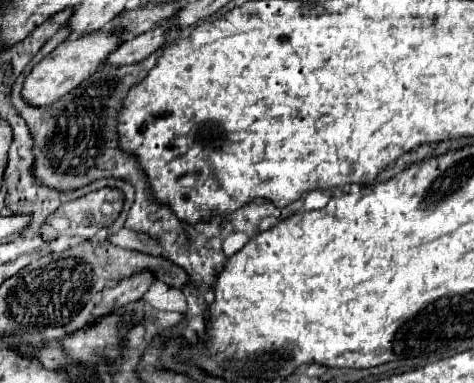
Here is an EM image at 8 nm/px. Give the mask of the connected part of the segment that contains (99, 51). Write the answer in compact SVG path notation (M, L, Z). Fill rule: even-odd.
M100 30L100 32L94 32L94 34L84 34L80 38L62 42L52 54L48 54L40 64L36 64L32 68L32 72L28 74L28 78L24 80L24 88L22 88L24 100L34 104L34 106L54 104L58 98L62 98L64 94L68 94L74 88L78 88L86 78L94 76L94 72L98 72L102 68L106 58L120 44L122 44L120 34L114 34L112 30L106 30L106 32Z

